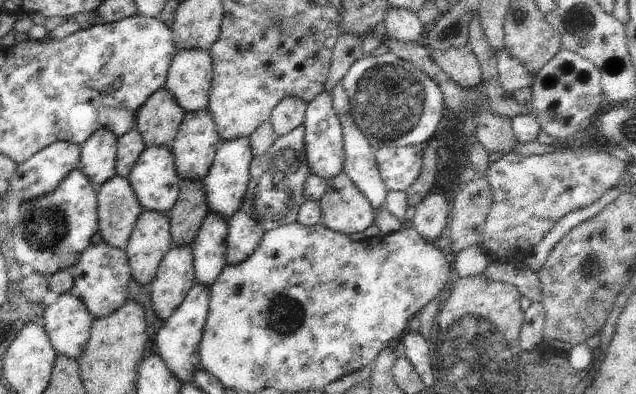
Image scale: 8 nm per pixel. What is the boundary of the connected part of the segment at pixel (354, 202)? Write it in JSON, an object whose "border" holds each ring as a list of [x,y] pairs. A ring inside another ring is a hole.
{"border":[[[344,170],[329,180],[319,203],[321,223],[344,234],[365,231],[377,213]]]}

